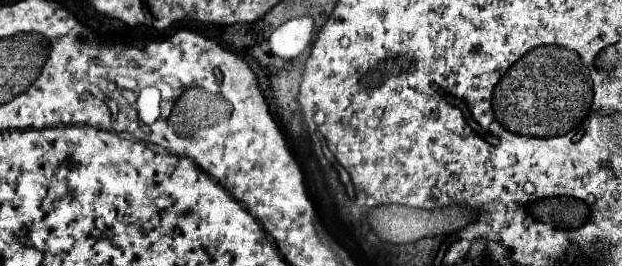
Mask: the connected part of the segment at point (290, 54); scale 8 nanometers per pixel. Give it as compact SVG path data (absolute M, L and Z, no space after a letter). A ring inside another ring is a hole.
M310 16L288 20L280 28L276 28L268 38L270 50L282 60L292 60L308 48L308 44L312 42L312 32L314 22Z

